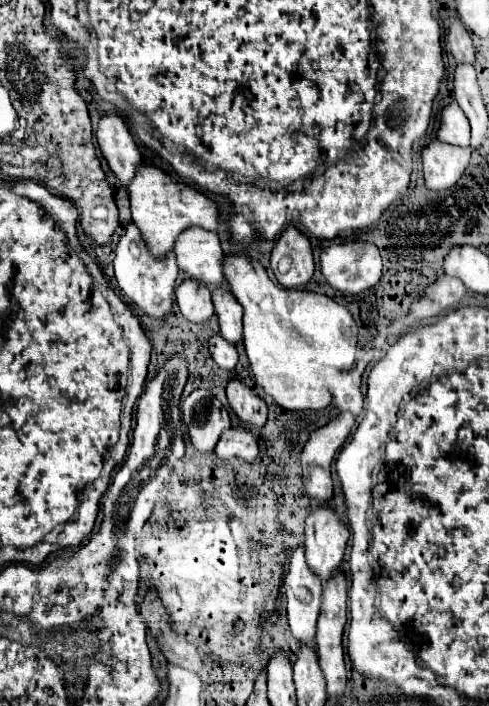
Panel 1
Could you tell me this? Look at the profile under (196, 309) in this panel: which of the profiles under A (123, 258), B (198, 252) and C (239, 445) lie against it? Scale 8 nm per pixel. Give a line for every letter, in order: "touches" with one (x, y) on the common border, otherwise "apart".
A: touches (174, 296)
B: touches (198, 281)
C: apart

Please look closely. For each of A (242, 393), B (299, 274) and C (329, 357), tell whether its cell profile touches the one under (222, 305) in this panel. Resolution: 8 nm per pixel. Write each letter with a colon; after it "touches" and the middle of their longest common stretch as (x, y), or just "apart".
A: apart
B: apart
C: touches (241, 307)

